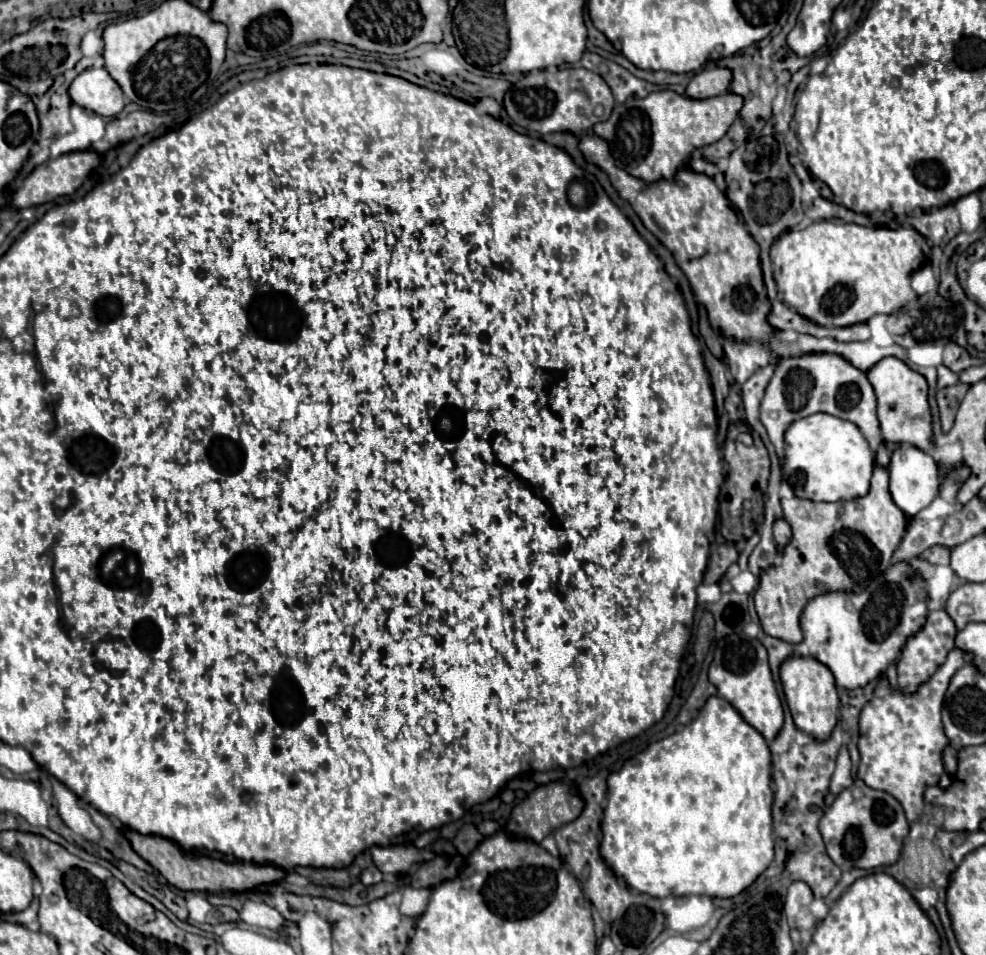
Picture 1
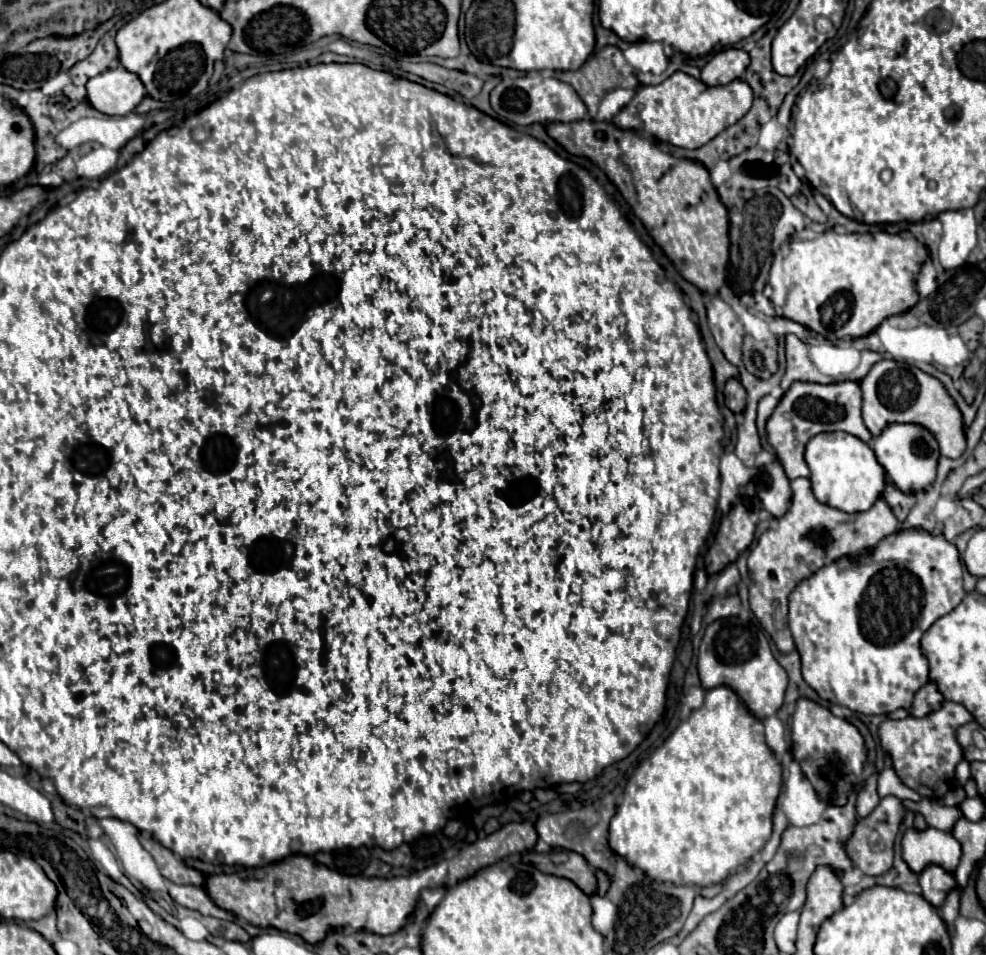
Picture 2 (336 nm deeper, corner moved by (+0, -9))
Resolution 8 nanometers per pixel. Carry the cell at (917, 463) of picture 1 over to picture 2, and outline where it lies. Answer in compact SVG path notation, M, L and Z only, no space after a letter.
M890 424L878 438L874 438L874 452L894 486L904 494L916 494L926 490L936 478L938 466L938 444L934 436L918 424Z

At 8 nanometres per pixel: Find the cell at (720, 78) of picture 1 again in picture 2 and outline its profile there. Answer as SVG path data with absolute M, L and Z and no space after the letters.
M726 48L726 50L718 52L700 70L700 82L704 82L706 86L724 86L728 82L742 78L748 64L750 64L750 56L744 50Z

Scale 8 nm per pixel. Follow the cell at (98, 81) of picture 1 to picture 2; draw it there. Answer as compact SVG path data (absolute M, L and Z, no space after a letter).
M122 66L90 78L86 90L92 108L108 116L124 116L132 112L146 96L140 78Z

